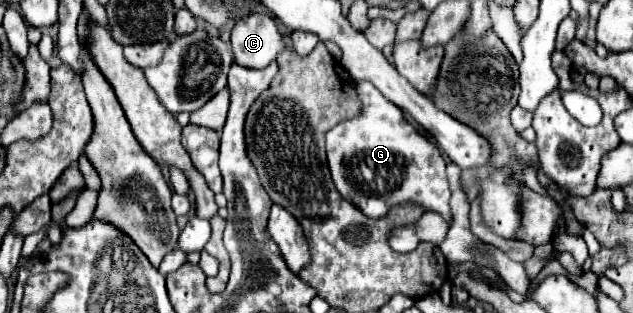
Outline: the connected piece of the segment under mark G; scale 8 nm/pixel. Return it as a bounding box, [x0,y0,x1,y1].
[327,82,451,220]

